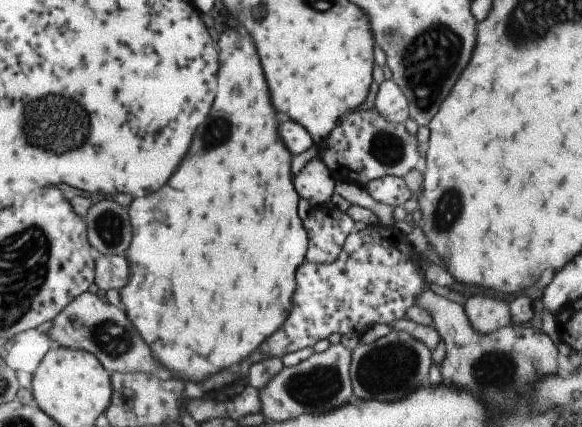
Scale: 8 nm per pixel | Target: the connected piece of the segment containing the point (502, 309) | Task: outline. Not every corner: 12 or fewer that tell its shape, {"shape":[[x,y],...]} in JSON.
{"shape":[[479,293],[462,306],[476,332],[509,323],[501,299]]}

